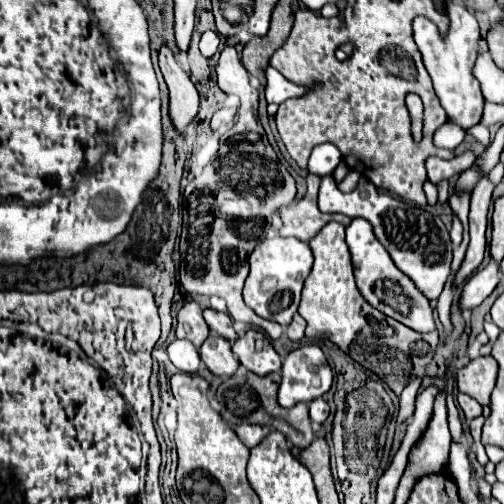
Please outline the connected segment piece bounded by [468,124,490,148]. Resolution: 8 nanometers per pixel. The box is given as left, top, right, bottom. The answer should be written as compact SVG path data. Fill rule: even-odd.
M476 124L472 130L468 130L472 136L474 136L474 140L478 140L478 142L482 142L484 144L484 148L488 148L488 144L490 144L490 134L488 134L488 128L486 126L482 126L482 124Z

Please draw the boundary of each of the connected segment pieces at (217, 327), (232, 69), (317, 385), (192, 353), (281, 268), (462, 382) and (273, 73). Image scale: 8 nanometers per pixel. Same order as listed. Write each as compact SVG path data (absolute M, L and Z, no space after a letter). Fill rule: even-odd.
M212 308L204 310L204 320L210 326L210 330L214 330L218 336L234 342L238 338L236 330L232 328L232 318L226 312L216 312Z
M226 46L220 52L216 74L218 74L218 86L222 88L222 92L234 94L240 98L240 108L258 106L258 90L250 86L248 72L242 66L238 52L232 46Z
M300 346L292 350L282 364L278 404L282 408L292 408L298 402L308 404L330 390L332 378L332 368L320 346Z
M174 340L170 346L168 346L168 354L170 354L170 360L172 364L180 370L180 372L198 372L198 366L200 366L200 354L198 350L186 342L186 340Z
M268 238L262 240L250 254L250 274L244 284L244 302L262 318L282 326L290 324L298 310L304 280L312 270L312 250L298 238Z
M480 356L470 360L458 370L458 390L472 396L482 406L490 404L490 394L496 384L498 362L492 356Z
M268 66L266 68L266 100L272 104L282 104L288 98L298 98L302 94L306 94L306 88L300 88L298 84L292 84L290 80L286 80L276 68Z

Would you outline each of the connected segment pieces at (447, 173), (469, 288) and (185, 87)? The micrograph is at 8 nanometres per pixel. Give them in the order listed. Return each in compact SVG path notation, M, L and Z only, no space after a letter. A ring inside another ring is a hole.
M466 150L462 156L454 156L452 160L442 160L442 158L430 158L426 160L426 170L428 170L428 180L432 184L438 184L440 180L450 180L452 176L468 170L472 162L476 160L476 154L472 150Z
M492 260L486 268L472 274L470 280L464 284L462 298L460 298L462 308L472 310L472 308L480 306L486 300L486 296L492 294L492 290L498 286L498 282L500 282L500 268L498 268L498 262Z
M162 46L158 60L160 60L162 76L170 90L168 114L170 114L172 126L180 134L184 134L184 130L190 126L190 122L198 114L198 92L196 92L192 80L178 66L178 62L168 46Z

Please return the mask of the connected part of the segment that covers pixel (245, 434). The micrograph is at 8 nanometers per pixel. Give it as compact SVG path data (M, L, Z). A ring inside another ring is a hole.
M240 424L240 426L236 426L236 434L248 448L254 448L256 444L262 442L262 438L266 438L270 434L270 428L256 426L256 424L254 426L252 424Z

